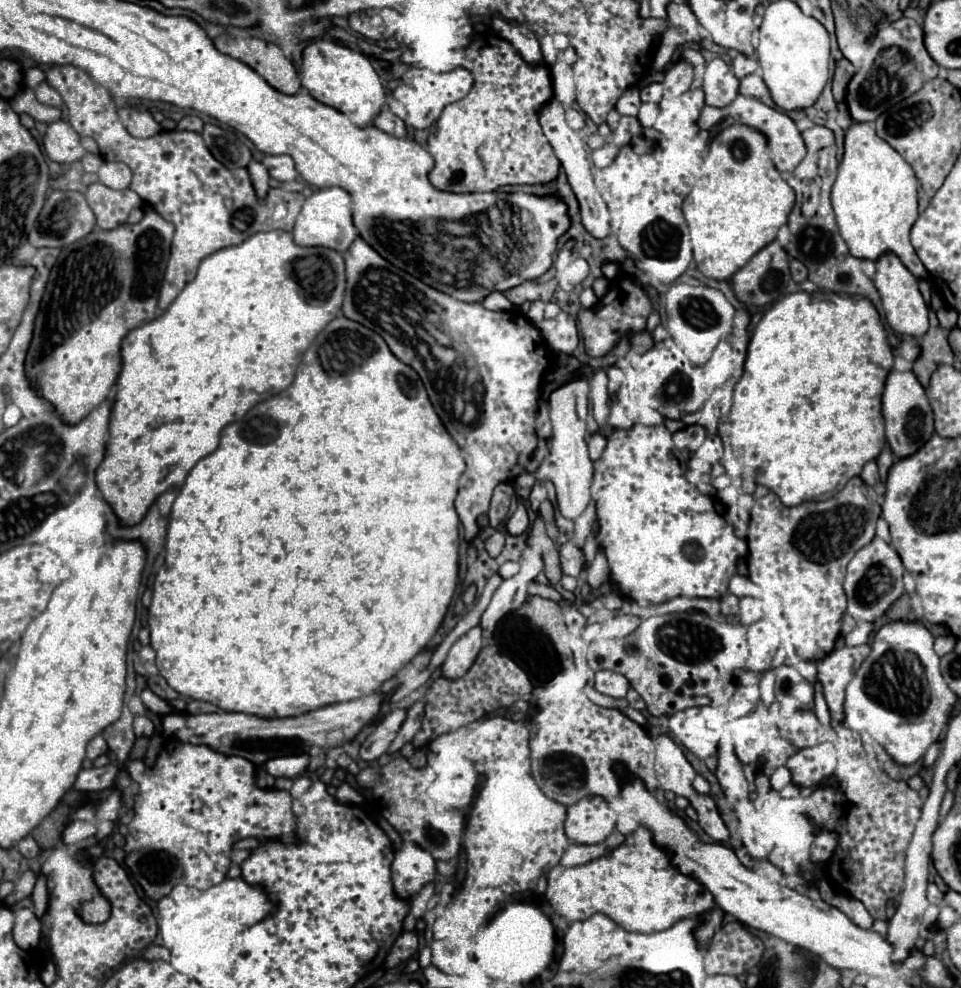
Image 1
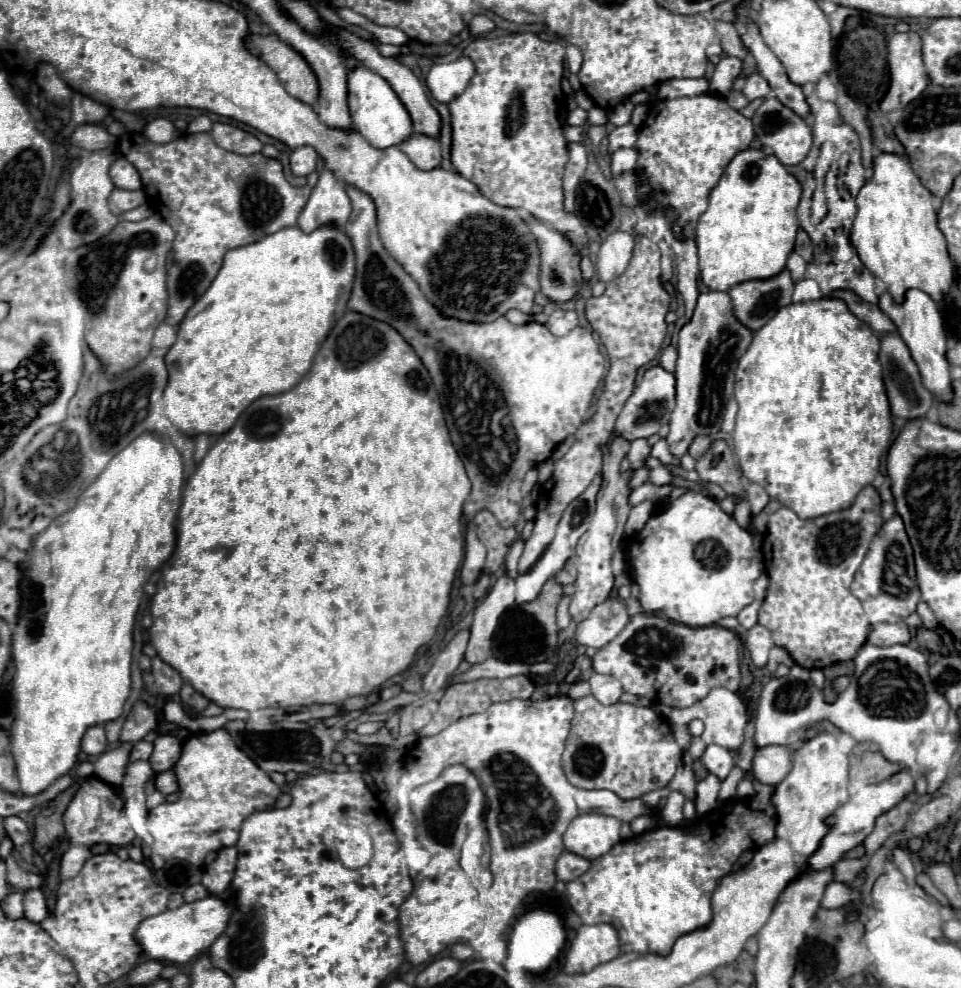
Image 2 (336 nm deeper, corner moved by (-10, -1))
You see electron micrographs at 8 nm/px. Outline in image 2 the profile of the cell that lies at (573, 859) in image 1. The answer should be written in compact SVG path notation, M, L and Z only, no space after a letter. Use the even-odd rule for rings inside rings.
M564 852L556 862L556 876L562 882L570 882L570 880L576 880L578 876L582 876L588 868L590 868L590 860L582 858L578 854L572 854L572 852Z

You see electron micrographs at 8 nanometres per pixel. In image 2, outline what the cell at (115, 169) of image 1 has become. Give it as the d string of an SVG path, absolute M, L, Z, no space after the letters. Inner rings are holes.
M126 158L114 160L114 164L110 166L110 178L112 178L116 188L138 190L142 186L140 184L140 174L136 172L136 168Z

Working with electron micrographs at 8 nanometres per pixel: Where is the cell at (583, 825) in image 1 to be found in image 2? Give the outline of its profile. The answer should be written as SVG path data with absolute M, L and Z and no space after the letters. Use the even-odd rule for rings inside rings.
M582 814L574 818L564 832L564 846L568 852L588 860L600 858L620 840L620 822L604 814Z

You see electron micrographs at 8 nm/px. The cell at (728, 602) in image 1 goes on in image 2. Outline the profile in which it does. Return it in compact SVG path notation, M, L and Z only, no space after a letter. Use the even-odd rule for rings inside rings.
M754 600L752 604L748 604L740 614L738 614L738 622L748 630L748 628L752 628L756 622L758 622L758 608L760 608L760 602L758 600Z

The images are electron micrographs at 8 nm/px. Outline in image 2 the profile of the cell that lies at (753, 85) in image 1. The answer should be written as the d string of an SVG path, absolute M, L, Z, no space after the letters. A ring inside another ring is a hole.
M750 74L748 76L748 80L746 80L746 84L744 84L744 88L742 88L742 92L744 92L744 96L748 98L748 100L756 100L756 98L766 98L768 94L770 94L770 86L768 86L768 82L760 76L760 74Z

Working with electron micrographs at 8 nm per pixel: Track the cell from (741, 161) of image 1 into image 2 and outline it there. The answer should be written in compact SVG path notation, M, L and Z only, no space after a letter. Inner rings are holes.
M746 148L738 152L730 160L720 182L712 188L708 210L698 218L698 224L694 230L702 282L710 290L726 292L740 282L770 278L782 272L786 268L786 258L794 248L794 238L798 232L796 208L798 208L800 196L802 196L800 182L780 164L780 160L774 154L766 154L756 148Z

